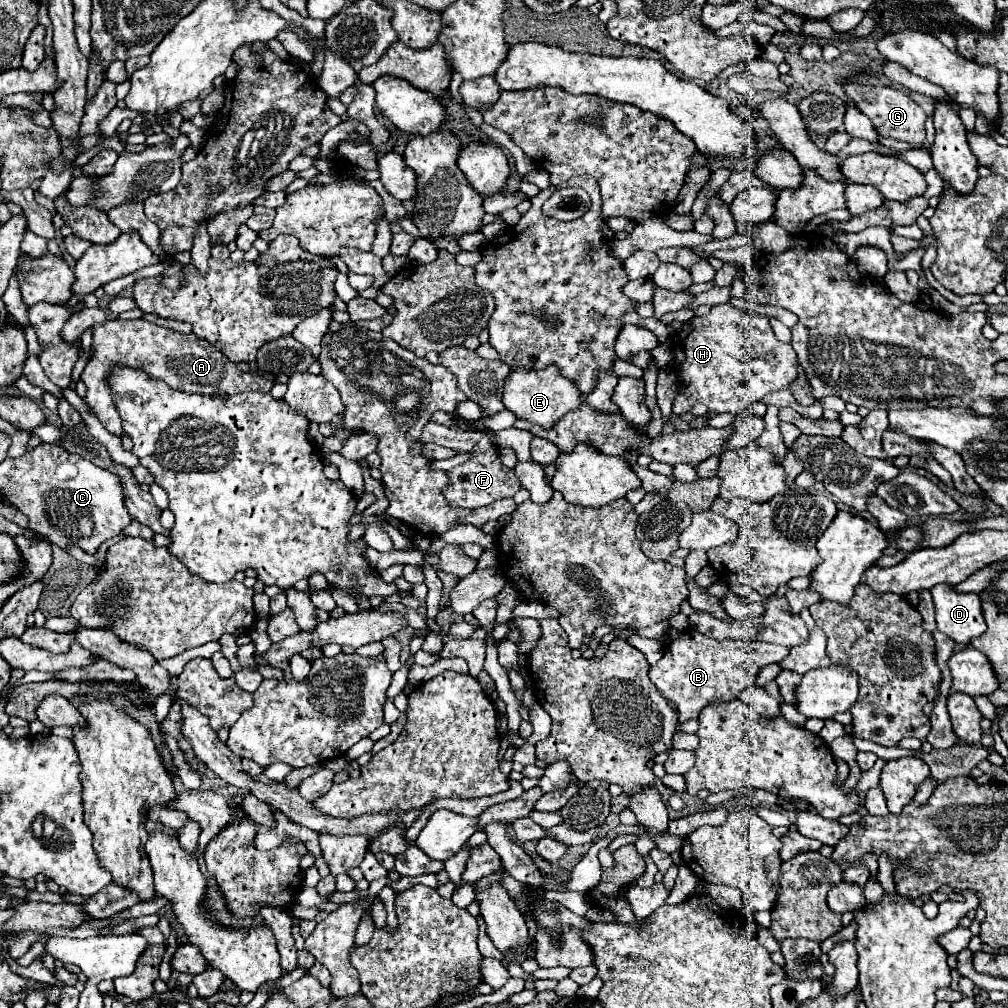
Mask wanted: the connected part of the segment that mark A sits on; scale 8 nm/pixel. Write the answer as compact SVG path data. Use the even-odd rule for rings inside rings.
M112 319L102 325L92 325L92 357L84 367L84 373L80 379L88 387L88 405L94 411L94 415L100 419L100 423L110 431L112 435L122 437L122 417L118 415L118 409L114 407L112 391L110 391L110 371L114 367L134 367L140 371L146 371L152 379L164 381L170 387L186 393L202 393L202 395L238 395L244 391L262 391L268 393L272 389L272 379L264 375L254 373L242 373L236 363L226 359L222 351L218 351L214 345L206 343L204 339L198 339L196 335L184 335L166 327L160 327L156 323L150 323L146 319Z

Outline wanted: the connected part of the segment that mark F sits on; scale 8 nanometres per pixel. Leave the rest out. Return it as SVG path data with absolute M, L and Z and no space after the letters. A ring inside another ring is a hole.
M484 437L482 443L478 443L474 447L474 457L470 461L454 467L448 475L450 475L450 485L444 489L444 497L454 507L466 507L466 509L484 507L498 499L514 497L522 489L514 471L502 465L502 461L498 457L498 449L490 443L488 437Z

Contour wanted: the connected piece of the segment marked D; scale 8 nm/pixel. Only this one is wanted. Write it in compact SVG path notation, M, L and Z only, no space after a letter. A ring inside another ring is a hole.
M936 585L930 589L938 631L954 639L956 645L968 647L974 637L980 637L986 631L982 601L976 593L956 593L950 585Z

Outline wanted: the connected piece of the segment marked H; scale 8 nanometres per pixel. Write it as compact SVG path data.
M730 303L712 307L712 311L710 311L706 317L692 317L690 321L686 321L686 323L684 323L684 333L680 333L678 339L680 339L680 345L674 349L674 373L678 375L678 395L676 395L676 399L674 399L672 413L680 419L680 415L690 413L694 405L702 403L702 405L706 405L708 411L712 411L712 413L732 413L732 415L734 415L734 421L732 421L732 425L734 425L734 435L730 435L730 447L726 447L726 451L730 451L730 449L740 449L740 447L746 447L750 441L756 441L756 439L762 435L762 431L764 431L764 419L750 415L750 413L748 413L748 407L750 407L752 403L756 403L758 399L766 397L768 393L776 393L776 391L782 391L782 389L790 389L790 385L796 381L796 355L794 355L792 345L790 345L790 343L782 343L782 341L778 341L778 339L774 337L772 327L770 327L766 315L754 315L754 313L748 313L748 311L740 309L740 307L732 307Z

